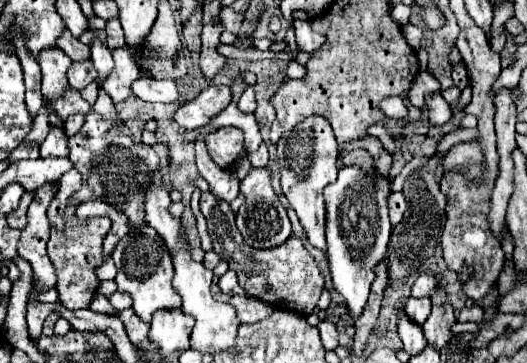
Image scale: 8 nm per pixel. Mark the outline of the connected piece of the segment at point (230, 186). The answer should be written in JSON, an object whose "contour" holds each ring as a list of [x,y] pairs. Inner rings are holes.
{"contour":[[[200,137],[196,141],[196,165],[200,175],[210,183],[210,193],[214,193],[216,197],[224,199],[224,201],[234,201],[238,196],[238,179],[232,177],[230,171],[222,171],[222,167],[218,167],[206,147],[206,141]]]}

